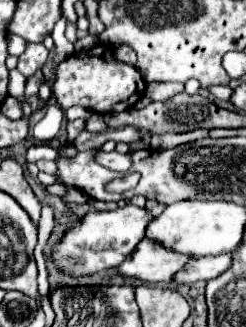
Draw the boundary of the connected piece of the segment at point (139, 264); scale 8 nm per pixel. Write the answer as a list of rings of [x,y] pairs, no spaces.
[[[146,237],[118,269],[122,275],[136,277],[146,283],[168,283],[190,259],[192,255],[178,253]]]

